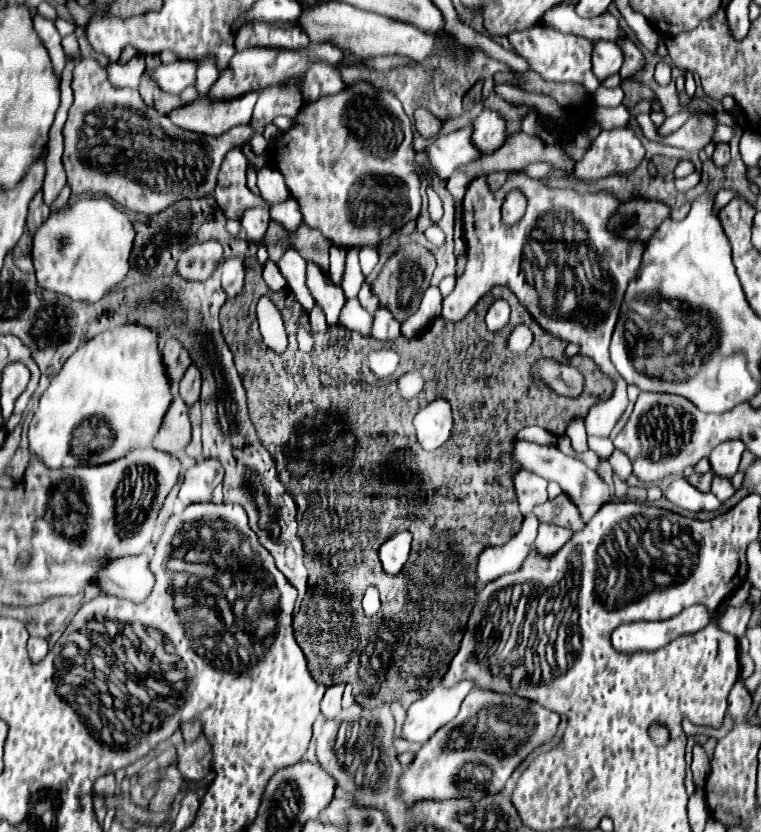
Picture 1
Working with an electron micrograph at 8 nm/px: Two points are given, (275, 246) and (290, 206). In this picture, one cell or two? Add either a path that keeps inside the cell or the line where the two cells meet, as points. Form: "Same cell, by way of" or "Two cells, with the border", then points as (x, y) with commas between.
Two cells, with the border (270, 221), (275, 221), (275, 224), (280, 225), (280, 227), (287, 233), (287, 238), (290, 239)

